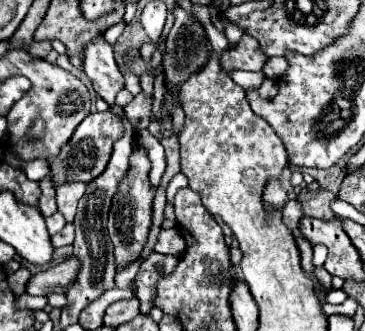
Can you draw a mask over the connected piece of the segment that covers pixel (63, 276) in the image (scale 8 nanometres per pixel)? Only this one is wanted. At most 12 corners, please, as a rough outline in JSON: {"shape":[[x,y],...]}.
{"shape":[[76,259],[30,277],[28,295],[64,293],[76,277]]}

